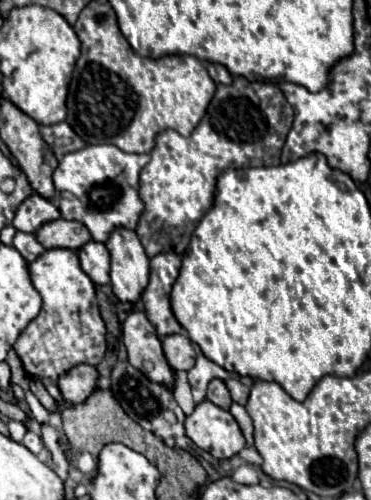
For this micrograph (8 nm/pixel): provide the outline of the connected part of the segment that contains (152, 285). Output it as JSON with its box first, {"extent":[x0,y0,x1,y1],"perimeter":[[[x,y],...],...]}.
{"extent":[141,252,183,338],"perimeter":[[[169,252],[169,254],[153,256],[149,286],[145,288],[141,296],[145,314],[161,338],[169,334],[183,334],[183,328],[177,322],[177,318],[173,316],[171,304],[169,304],[171,286],[177,280],[179,266],[181,266],[181,258],[177,254]]]}

